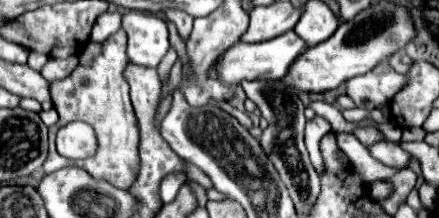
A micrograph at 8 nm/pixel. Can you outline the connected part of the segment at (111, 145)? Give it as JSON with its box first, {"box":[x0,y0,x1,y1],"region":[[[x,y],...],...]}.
{"box":[43,29,140,189],"region":[[[118,29],[102,43],[100,53],[90,61],[90,65],[78,65],[68,77],[64,77],[64,81],[50,83],[52,105],[58,111],[60,119],[56,125],[50,127],[50,155],[43,165],[44,174],[61,169],[71,162],[62,157],[54,147],[56,131],[72,121],[86,121],[96,131],[98,151],[94,157],[74,163],[86,169],[98,181],[108,181],[118,189],[126,189],[132,185],[132,181],[138,175],[140,159],[138,159],[138,123],[128,97],[128,81],[124,77],[128,63],[130,59],[126,55],[126,33],[124,29]]]}

